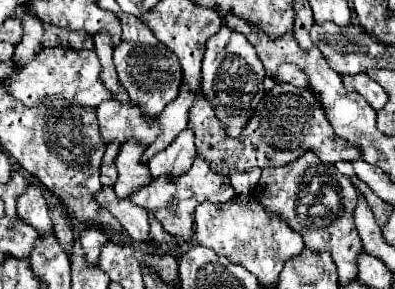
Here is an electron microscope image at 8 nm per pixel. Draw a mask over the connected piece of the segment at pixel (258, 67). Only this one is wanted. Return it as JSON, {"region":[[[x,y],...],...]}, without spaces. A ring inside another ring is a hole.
{"region":[[[222,23],[220,31],[206,41],[206,53],[202,61],[202,89],[212,101],[220,121],[228,127],[230,137],[238,137],[242,125],[246,125],[248,117],[252,117],[252,109],[264,95],[264,77],[264,67],[250,41],[242,33],[232,31],[226,23]]]}

